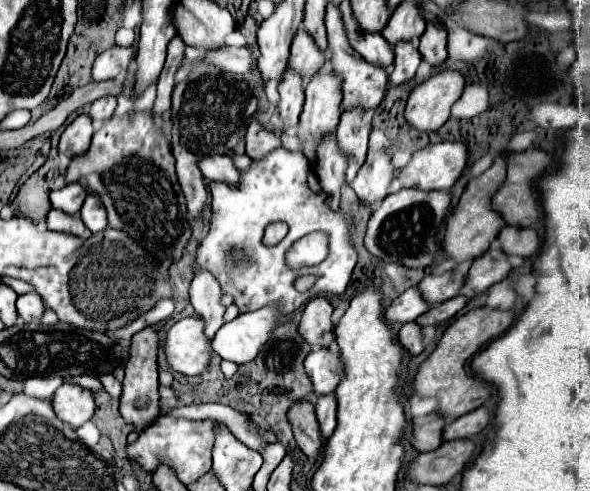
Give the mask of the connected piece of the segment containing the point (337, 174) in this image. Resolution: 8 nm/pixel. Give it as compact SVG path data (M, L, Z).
M326 134L318 148L316 148L316 156L318 156L318 182L322 186L322 190L328 194L326 204L332 210L338 210L340 204L340 186L344 182L344 172L348 166L348 158L344 156L344 152L338 148L336 136L334 134Z

